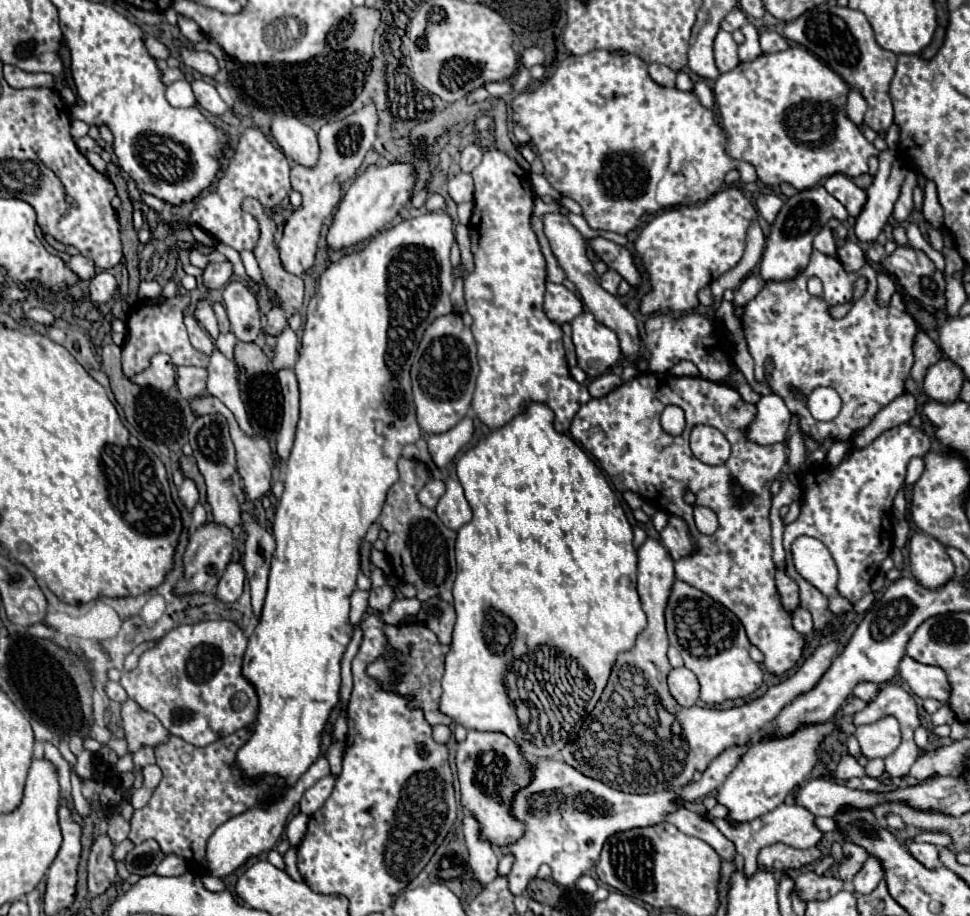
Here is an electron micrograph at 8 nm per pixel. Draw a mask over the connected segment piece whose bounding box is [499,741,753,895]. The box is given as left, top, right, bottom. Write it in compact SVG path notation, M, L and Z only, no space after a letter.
M753 741L745 745L733 745L715 757L703 771L701 781L691 781L681 789L665 789L661 793L629 795L589 779L571 765L557 759L539 759L531 763L531 783L519 789L511 801L511 815L525 825L525 833L519 841L499 847L503 855L513 855L513 869L509 873L509 891L521 895L527 883L537 875L537 869L545 863L553 871L557 885L569 887L591 867L597 865L605 841L621 831L659 825L669 813L677 811L685 803L693 803L713 793L737 767L741 757L749 751Z

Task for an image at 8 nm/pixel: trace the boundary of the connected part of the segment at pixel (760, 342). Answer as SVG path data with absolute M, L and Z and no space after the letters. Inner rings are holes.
M813 251L807 269L795 279L785 283L765 283L761 293L745 305L741 325L747 349L755 361L755 379L759 383L765 381L765 363L771 359L773 373L767 381L771 393L779 395L785 403L791 403L793 415L809 419L809 437L815 441L851 441L853 435L865 429L883 407L903 395L905 379L913 367L913 339L917 323L907 313L901 291L897 291L887 305L881 307L877 303L877 277L869 261L853 273L845 271L837 257ZM815 275L819 275L823 283L821 297L813 297L807 291L807 281ZM861 275L869 281L867 293L843 319L831 317L829 309L851 299L853 281ZM789 385L795 385L803 395L809 395L819 385L835 387L843 399L841 413L827 423L815 421L807 411L805 401L797 401L793 397Z

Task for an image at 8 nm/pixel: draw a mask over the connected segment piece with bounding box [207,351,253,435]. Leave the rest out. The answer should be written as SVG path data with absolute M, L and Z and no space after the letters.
M215 351L215 353L211 353L211 363L209 363L207 371L209 371L207 391L213 397L217 397L227 409L231 409L239 427L251 435L253 429L247 421L245 407L243 407L241 397L239 397L239 385L235 379L235 363L231 363L223 353Z

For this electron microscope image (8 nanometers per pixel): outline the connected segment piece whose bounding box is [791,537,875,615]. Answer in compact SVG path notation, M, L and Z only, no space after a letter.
M799 537L793 543L793 561L799 571L811 585L815 585L827 599L829 599L829 611L833 615L845 615L845 613L865 613L873 601L875 593L869 591L861 601L849 603L845 597L839 595L835 587L835 561L831 559L831 553L819 539L813 537Z

